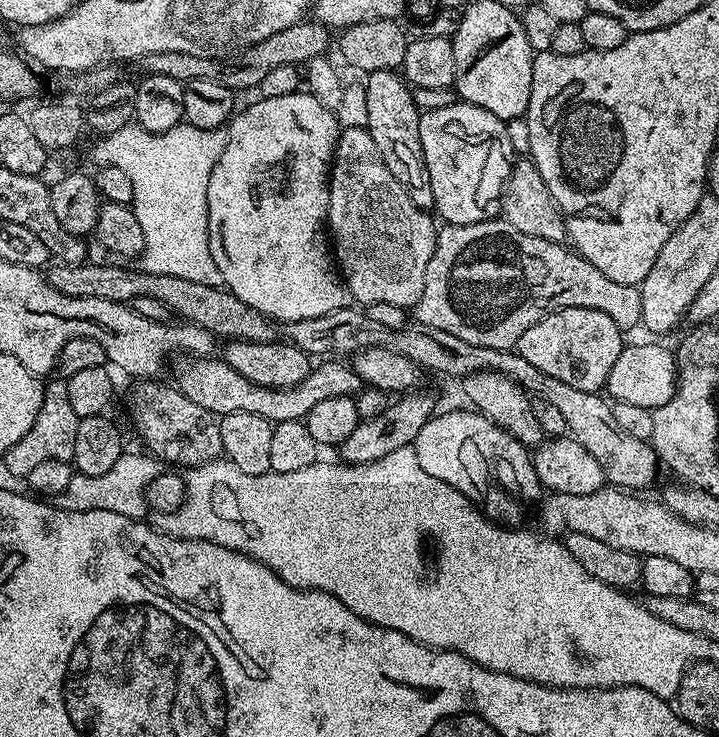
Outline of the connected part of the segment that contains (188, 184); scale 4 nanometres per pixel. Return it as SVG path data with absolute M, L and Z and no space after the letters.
M133 122L97 141L92 152L95 163L118 166L134 186L130 207L144 235L143 271L221 287L224 279L214 266L208 241L208 187L210 174L228 141L227 127L202 130L181 122L165 132L148 132Z

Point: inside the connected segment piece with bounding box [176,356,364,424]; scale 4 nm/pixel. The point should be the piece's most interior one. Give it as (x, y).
(210, 382)

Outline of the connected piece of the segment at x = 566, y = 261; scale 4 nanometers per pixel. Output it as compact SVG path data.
M503 218L495 220L483 220L482 222L470 222L469 224L444 224L436 233L436 249L430 258L430 266L426 266L426 282L422 286L422 298L414 305L416 312L415 323L434 332L445 332L454 334L454 338L462 338L462 342L470 342L470 346L486 346L494 350L507 352L515 349L517 342L544 316L549 316L551 312L556 312L560 308L585 308L586 310L602 310L602 314L610 314L614 322L621 330L628 328L640 328L642 324L642 294L635 284L623 284L613 282L611 278L606 278L598 266L590 266L586 258L582 258L579 252L564 244L546 242L546 238L534 238L534 234L522 234L522 230L514 230L510 222Z

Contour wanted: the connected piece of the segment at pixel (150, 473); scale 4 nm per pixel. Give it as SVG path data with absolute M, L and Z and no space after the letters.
M125 452L106 474L88 476L77 472L73 473L66 490L62 494L53 497L52 502L56 507L71 512L109 510L113 511L114 514L122 514L123 517L144 520L150 510L145 502L145 490L148 484L164 471L164 464L163 461L150 454L141 453L131 454L131 452Z

